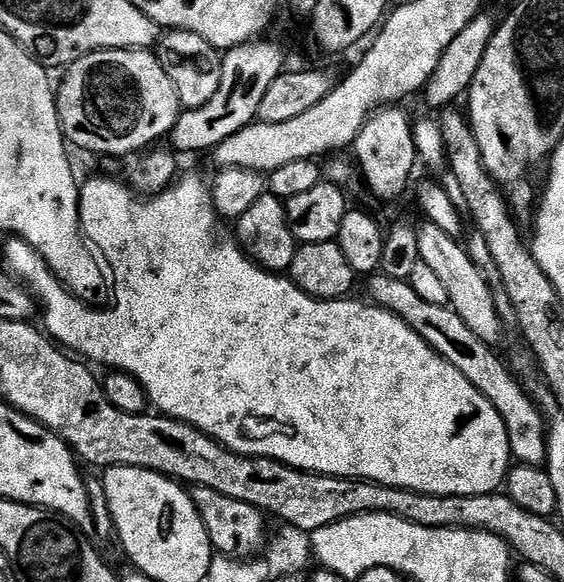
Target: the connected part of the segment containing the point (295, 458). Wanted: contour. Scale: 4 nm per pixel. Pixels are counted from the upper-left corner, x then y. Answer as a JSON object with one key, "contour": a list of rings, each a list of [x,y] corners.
{"contour":[[[193,173],[183,177],[174,180],[161,193],[146,197],[134,193],[128,184],[121,182],[120,185],[109,177],[97,177],[80,186],[81,232],[84,240],[96,250],[104,268],[111,274],[111,304],[108,307],[94,307],[92,304],[82,303],[64,287],[49,289],[48,272],[29,273],[23,277],[24,284],[39,302],[40,312],[41,309],[45,312],[44,332],[62,350],[94,366],[106,365],[106,370],[131,375],[141,384],[148,404],[152,408],[154,405],[158,414],[187,423],[218,441],[232,453],[241,453],[244,457],[274,457],[276,461],[282,461],[292,469],[305,469],[308,473],[359,477],[380,485],[414,489],[427,495],[487,495],[498,492],[506,484],[511,468],[507,427],[499,411],[491,407],[486,397],[454,365],[440,357],[404,319],[383,306],[372,304],[368,300],[320,301],[318,297],[304,293],[288,276],[262,269],[247,256],[234,230],[225,226],[228,224],[213,205],[210,186],[206,182],[204,185]]]}

